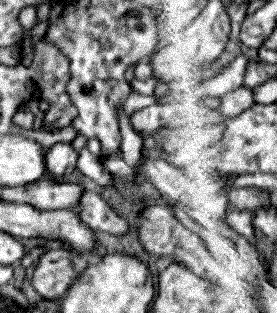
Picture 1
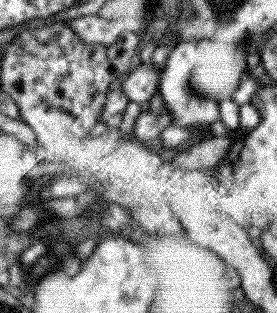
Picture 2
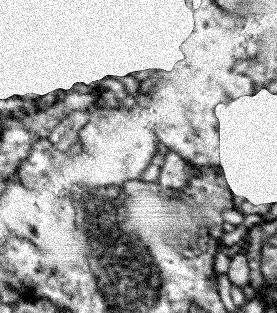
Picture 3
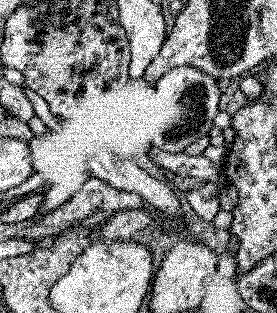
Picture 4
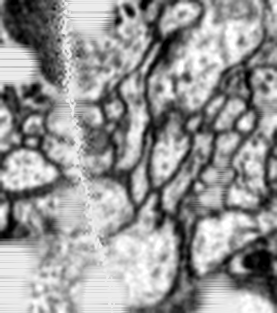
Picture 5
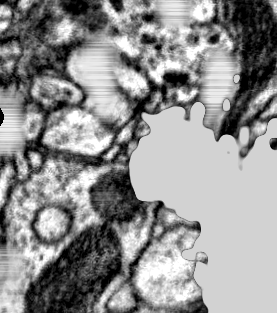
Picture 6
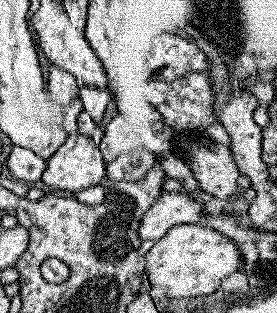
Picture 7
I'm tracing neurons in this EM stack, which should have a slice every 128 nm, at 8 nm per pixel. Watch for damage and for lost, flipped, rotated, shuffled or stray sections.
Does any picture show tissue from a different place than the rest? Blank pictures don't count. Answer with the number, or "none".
3

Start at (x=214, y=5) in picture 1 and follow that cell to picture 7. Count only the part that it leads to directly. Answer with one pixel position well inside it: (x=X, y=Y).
(x=173, y=209)

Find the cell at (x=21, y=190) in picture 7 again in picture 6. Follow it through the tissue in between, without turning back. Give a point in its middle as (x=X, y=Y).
(x=20, y=161)

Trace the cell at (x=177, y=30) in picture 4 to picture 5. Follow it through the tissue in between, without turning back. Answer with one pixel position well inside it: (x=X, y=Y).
(x=186, y=79)

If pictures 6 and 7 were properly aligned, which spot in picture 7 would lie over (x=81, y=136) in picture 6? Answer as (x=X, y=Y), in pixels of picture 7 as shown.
(x=70, y=173)

